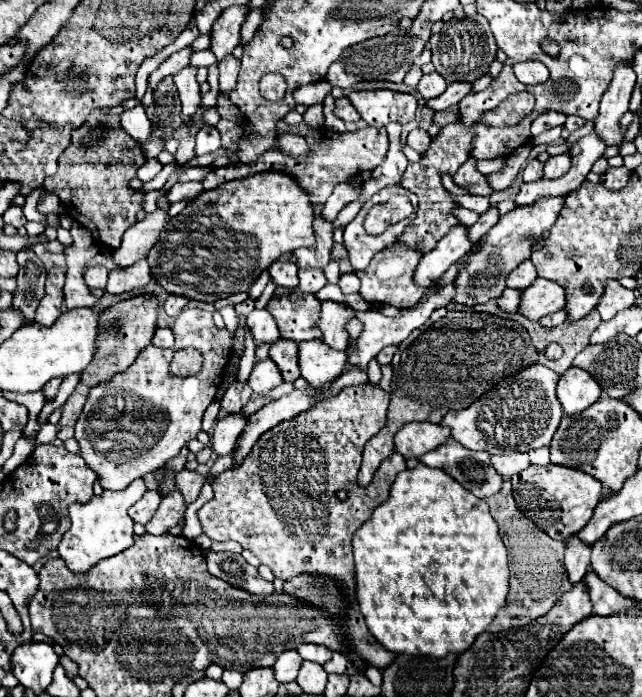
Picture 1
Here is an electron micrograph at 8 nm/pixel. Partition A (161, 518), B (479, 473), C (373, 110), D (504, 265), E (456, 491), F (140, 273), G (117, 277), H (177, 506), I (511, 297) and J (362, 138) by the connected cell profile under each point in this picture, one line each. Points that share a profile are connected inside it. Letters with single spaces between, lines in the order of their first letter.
A H
B
C
D
E
F G
I
J

